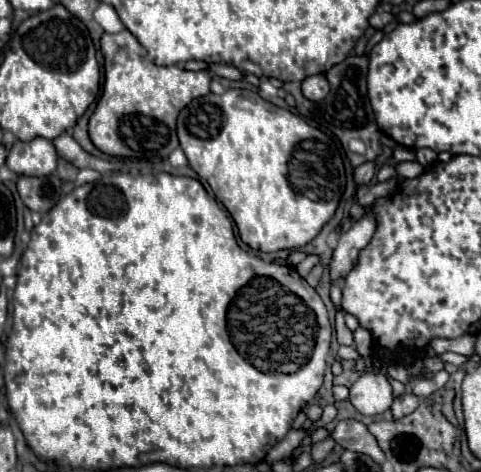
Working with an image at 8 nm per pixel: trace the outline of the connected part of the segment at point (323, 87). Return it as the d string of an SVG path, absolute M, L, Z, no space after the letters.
M313 75L313 77L303 79L301 89L303 89L303 95L309 101L321 101L329 93L329 83L327 83L327 77L325 75Z

